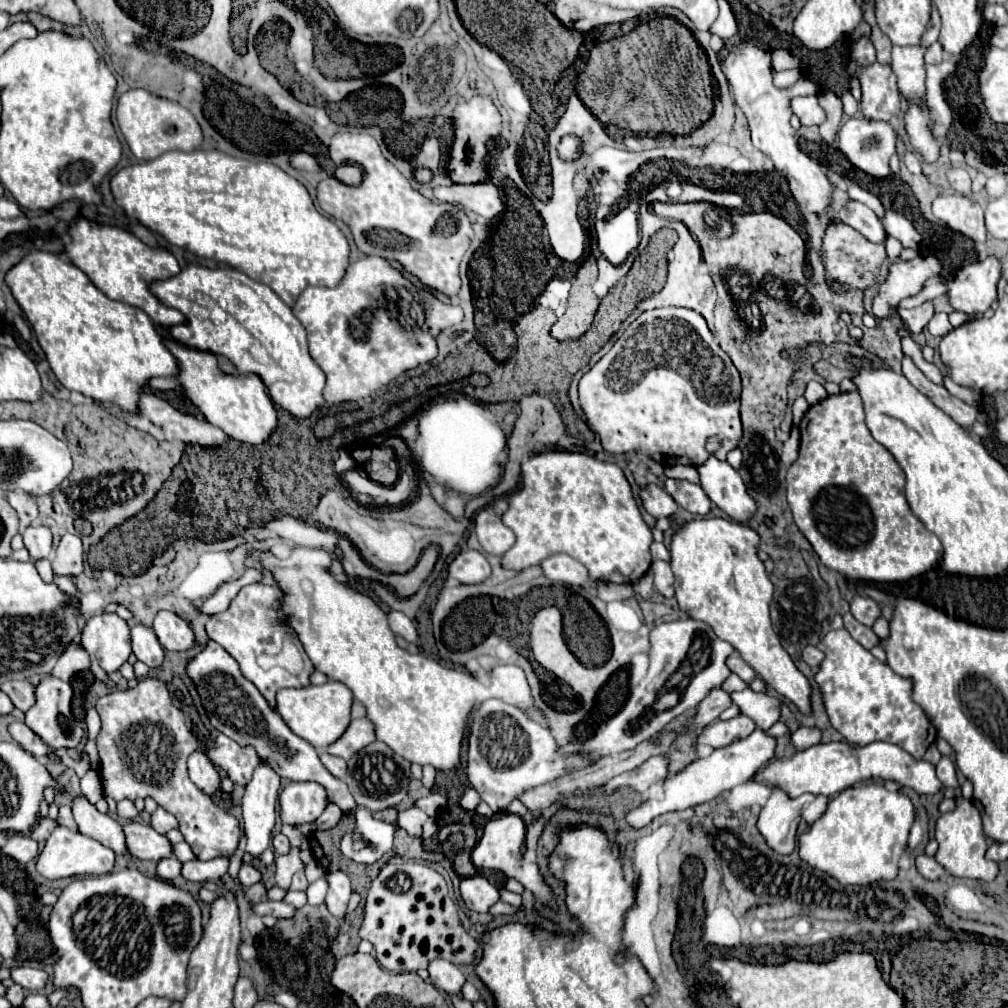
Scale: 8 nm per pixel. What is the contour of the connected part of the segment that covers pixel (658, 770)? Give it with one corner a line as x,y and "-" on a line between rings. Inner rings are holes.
652,756
648,758
642,766
638,766
632,772
624,772
616,778
612,778
604,790
606,792
614,792
620,786
630,786
638,792
644,792
650,784
656,784
658,780
664,780
668,776
668,768
666,768
666,760
662,756

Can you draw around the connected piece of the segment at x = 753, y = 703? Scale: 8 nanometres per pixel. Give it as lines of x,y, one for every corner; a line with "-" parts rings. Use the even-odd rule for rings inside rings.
750,688
730,694
734,704
740,706
740,712
750,716
758,728
768,730
774,722
780,720
782,702
766,692
752,692

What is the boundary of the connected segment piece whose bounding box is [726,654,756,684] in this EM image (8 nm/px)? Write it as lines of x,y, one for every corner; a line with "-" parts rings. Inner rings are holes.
732,654
732,656
726,658
726,666
728,666
734,674
738,674
746,684
748,684
750,680
756,678
756,672
754,672
754,670
752,670
740,656
736,656
736,654

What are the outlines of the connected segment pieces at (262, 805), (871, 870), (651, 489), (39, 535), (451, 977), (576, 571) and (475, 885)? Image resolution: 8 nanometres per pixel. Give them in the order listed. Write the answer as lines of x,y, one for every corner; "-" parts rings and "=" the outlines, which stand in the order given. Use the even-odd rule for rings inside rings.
260,764
254,770
252,780
246,784
242,798
242,816
244,816
244,834
248,838
246,852
260,856
272,838
272,828
276,822
276,800
278,800
280,776
272,772
266,764
=
878,784
850,786
828,800
826,812
808,826
808,830
798,838
798,856
812,868
818,868
832,878
840,880
844,886
870,886
882,880
892,880
898,872
898,856
908,844
908,832
914,820
914,806
908,796
890,792
=
648,484
640,490
640,500
644,504
644,508
654,516
654,518
660,518
660,516
672,516
676,510
678,510
678,504
672,500
672,496
656,486
656,484
=
30,526
24,532
24,546
30,554
30,560
44,560
52,556
52,534
46,526
=
434,958
428,964
428,972
430,972
430,980
436,988
444,990
446,994
458,994
460,996
460,988
464,984
464,974
448,960
444,958
=
556,554
556,556
550,556
548,560
544,560
542,564
542,570
544,574
550,578
550,580
556,580
560,584
566,584
566,586
590,586
590,588
598,588
596,582
590,580
588,576
588,570
584,564
580,564
578,560
574,560
572,556
568,554
=
470,876
460,880
460,896
468,910
486,912
488,906
498,902
498,888
494,888
484,876

